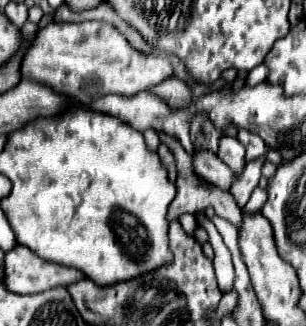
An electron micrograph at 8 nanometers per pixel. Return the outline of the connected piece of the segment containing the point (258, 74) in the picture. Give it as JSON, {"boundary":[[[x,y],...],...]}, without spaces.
{"boundary":[[[258,65],[254,71],[248,73],[246,85],[258,85],[258,83],[262,83],[266,79],[266,75],[268,75],[268,69],[264,65]]]}

